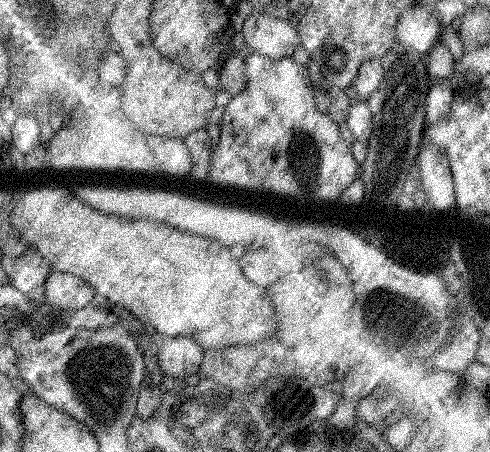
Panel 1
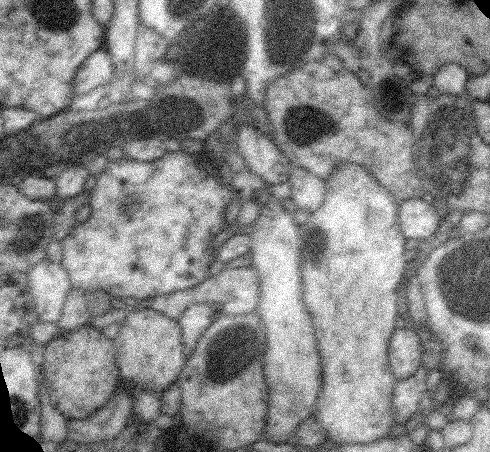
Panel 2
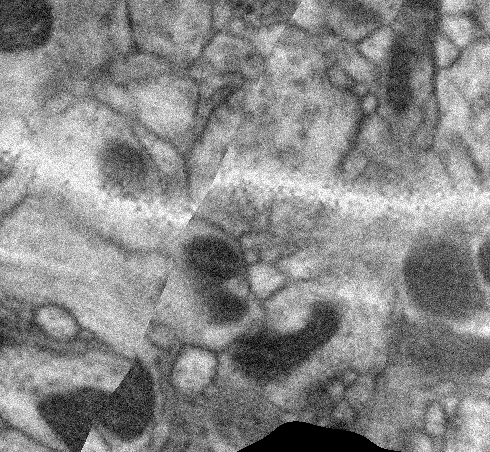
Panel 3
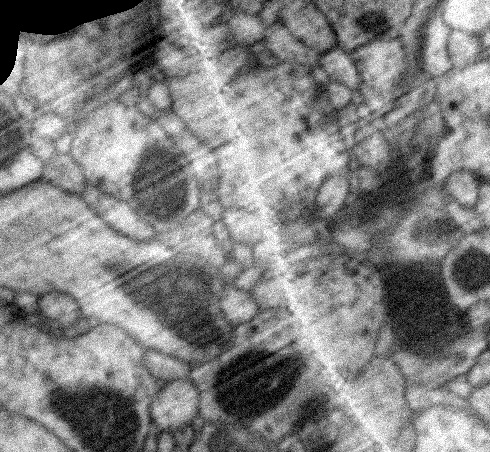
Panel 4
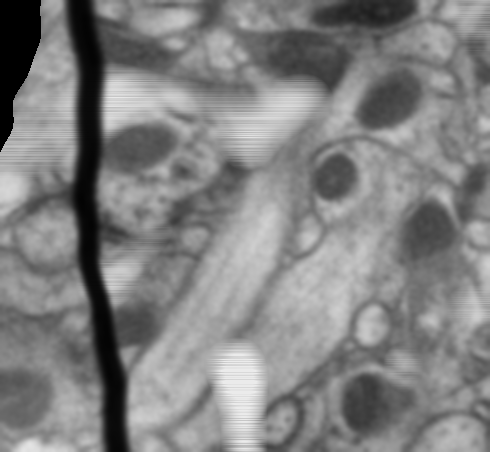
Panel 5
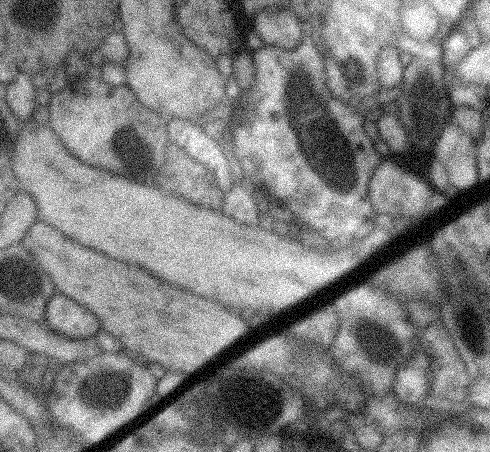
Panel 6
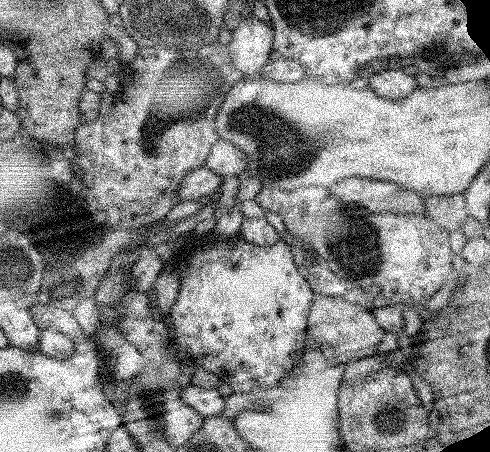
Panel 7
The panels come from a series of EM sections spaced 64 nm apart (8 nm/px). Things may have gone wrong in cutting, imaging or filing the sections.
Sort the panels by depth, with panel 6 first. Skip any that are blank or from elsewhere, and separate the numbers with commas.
6, 5, 1, 2, 3, 7, 4

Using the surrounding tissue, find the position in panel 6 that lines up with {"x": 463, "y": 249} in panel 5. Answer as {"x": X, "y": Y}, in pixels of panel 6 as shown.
{"x": 248, "y": 441}

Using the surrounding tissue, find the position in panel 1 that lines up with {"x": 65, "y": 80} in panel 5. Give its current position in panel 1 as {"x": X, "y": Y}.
{"x": 345, "y": 5}

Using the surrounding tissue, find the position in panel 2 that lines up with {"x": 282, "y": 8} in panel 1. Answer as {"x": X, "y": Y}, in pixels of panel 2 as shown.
{"x": 22, "y": 296}

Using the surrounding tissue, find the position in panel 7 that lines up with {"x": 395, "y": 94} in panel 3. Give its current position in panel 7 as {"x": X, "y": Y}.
{"x": 148, "y": 387}

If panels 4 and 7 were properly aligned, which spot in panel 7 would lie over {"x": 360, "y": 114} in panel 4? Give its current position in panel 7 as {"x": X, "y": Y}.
{"x": 174, "y": 367}

